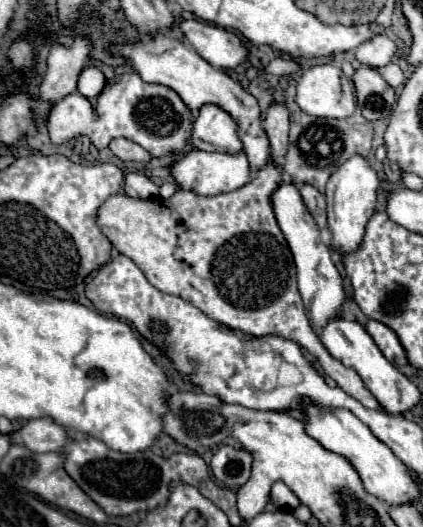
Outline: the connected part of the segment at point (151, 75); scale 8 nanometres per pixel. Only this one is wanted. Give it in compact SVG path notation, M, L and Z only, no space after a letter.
M156 33L152 37L146 37L140 43L110 45L110 51L116 55L122 55L122 57L128 57L132 61L132 67L136 67L136 71L140 73L140 77L146 83L160 83L160 85L174 89L190 111L198 111L198 109L202 109L202 105L218 105L220 109L226 109L226 113L230 113L230 117L234 117L234 121L238 125L238 137L244 145L244 153L248 157L248 161L250 161L250 167L252 167L250 171L258 173L258 169L262 169L262 165L270 163L270 141L268 141L266 131L262 129L258 101L240 83L236 83L230 75L212 67L198 53L184 47L182 41L170 39L164 33Z

